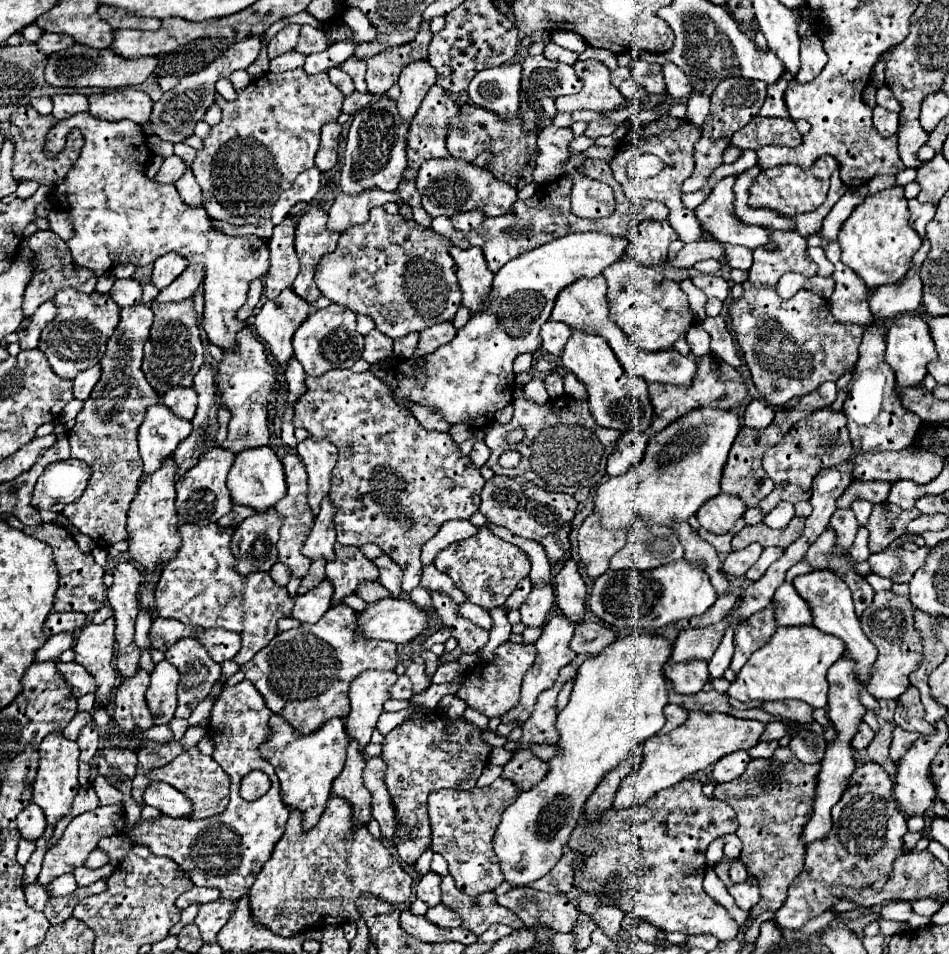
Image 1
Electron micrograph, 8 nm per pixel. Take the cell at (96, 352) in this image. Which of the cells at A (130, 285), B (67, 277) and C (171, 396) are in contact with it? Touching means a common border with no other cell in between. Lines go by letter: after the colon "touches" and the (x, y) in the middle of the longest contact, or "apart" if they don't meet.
A: touches (113, 300)
B: touches (72, 288)
C: apart

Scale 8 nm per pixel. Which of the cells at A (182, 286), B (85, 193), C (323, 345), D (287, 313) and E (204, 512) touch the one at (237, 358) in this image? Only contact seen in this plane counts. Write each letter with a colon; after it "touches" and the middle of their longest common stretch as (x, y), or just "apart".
A: apart
B: touches (234, 338)
C: apart
D: touches (260, 338)
E: touches (228, 448)

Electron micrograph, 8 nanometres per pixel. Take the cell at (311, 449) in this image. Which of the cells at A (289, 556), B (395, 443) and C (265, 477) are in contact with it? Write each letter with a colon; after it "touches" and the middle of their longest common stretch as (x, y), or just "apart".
A: touches (306, 481)
B: touches (337, 456)
C: apart

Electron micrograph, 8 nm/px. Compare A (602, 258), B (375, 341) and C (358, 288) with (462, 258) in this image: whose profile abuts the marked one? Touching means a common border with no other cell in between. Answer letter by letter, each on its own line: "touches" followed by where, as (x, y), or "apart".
A: touches (485, 296)
B: apart
C: touches (455, 273)

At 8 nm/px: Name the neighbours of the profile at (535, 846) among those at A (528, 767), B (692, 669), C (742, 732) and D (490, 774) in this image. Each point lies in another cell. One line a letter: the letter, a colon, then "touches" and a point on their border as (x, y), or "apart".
A: touches (539, 780)
B: touches (664, 674)
C: touches (650, 737)
D: apart

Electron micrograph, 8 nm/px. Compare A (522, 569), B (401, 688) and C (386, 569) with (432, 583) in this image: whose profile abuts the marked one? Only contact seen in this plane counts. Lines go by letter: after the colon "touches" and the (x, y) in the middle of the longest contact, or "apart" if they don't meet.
A: touches (452, 580)
B: apart
C: apart

